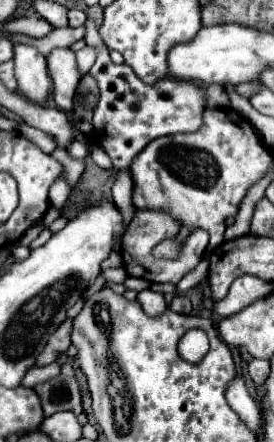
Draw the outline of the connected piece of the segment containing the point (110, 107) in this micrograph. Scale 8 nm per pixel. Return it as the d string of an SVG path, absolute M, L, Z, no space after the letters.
M92 17L86 19L86 45L96 49L96 63L90 69L90 75L96 79L100 89L100 99L94 109L94 135L98 145L110 155L116 169L128 169L132 157L140 153L152 139L176 133L192 133L202 127L204 111L208 109L206 91L196 87L190 81L166 77L154 85L146 85L136 73L126 65L112 63L108 47L102 41L98 27Z

